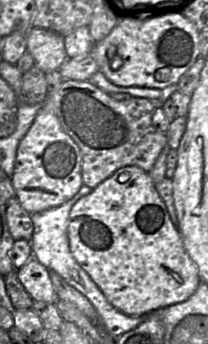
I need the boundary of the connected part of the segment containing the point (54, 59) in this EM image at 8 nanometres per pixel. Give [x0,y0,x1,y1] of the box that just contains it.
[27,27,68,73]

